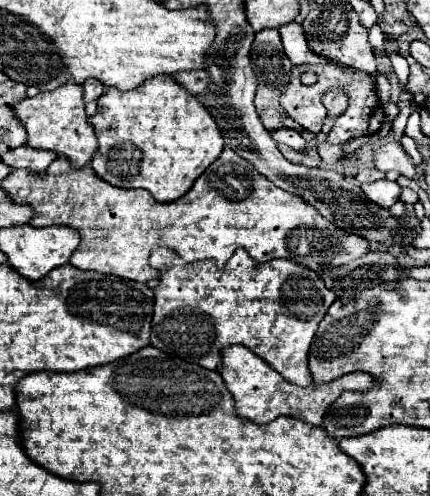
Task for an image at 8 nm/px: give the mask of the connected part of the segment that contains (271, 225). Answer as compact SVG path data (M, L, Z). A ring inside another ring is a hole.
M224 147L222 155L196 179L192 191L174 203L158 203L146 189L112 187L98 179L90 165L70 169L64 157L56 157L42 173L12 171L2 181L2 189L14 203L34 209L30 225L54 223L80 233L80 245L72 253L70 265L138 283L158 277L158 271L148 265L148 257L160 245L176 251L184 263L200 259L224 263L238 247L244 247L258 263L284 257L312 271L328 263L348 263L370 251L366 239L336 229L304 199L278 189L230 147Z

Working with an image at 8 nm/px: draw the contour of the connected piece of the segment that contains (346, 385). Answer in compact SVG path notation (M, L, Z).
M230 345L226 347L226 351L222 351L222 369L220 375L228 387L228 391L232 393L232 397L236 399L236 413L244 419L256 421L256 423L270 423L276 417L288 415L312 425L320 425L324 413L328 411L328 407L332 405L334 399L340 397L342 391L366 391L374 379L366 373L348 373L342 375L338 379L334 379L332 383L324 383L318 387L294 387L294 383L286 383L286 379L282 379L282 375L278 375L270 365L266 365L266 361L258 359L258 355L254 355L250 349L242 347L242 345Z

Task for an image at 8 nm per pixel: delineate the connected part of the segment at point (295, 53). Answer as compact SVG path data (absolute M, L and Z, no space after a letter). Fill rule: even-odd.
M286 23L286 25L282 25L278 31L280 31L280 37L282 37L284 51L286 51L288 59L290 59L294 65L300 65L300 63L332 63L330 59L318 57L318 55L314 55L314 53L308 49L304 31L302 31L302 27L300 27L298 23Z

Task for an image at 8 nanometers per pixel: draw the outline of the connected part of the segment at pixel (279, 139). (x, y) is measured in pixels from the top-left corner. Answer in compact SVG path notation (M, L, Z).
M280 127L278 131L270 131L270 135L272 135L272 139L274 139L276 143L284 143L284 145L288 145L288 147L292 147L292 149L302 149L302 147L304 147L302 135L296 133L296 131L292 131L292 129Z

